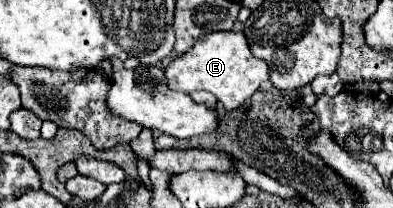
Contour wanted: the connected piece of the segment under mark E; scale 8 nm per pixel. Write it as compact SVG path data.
M209 32L203 34L189 52L171 60L171 64L165 68L165 78L171 90L185 94L207 90L225 106L227 112L233 112L247 98L251 98L265 80L269 80L269 68L263 60L251 54L241 32Z

